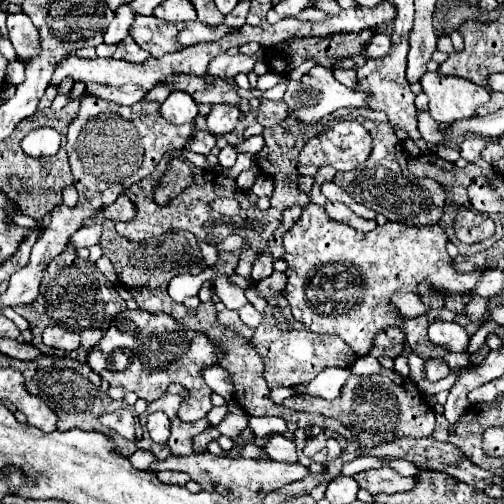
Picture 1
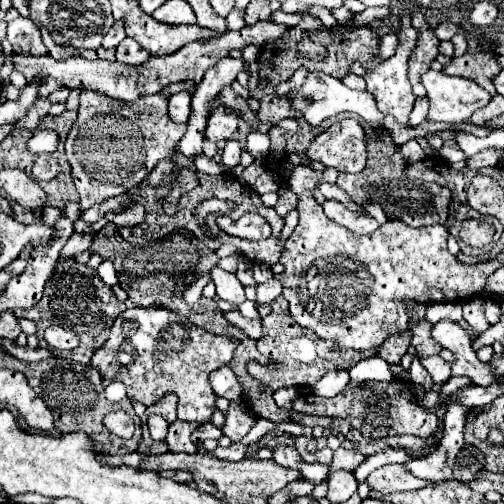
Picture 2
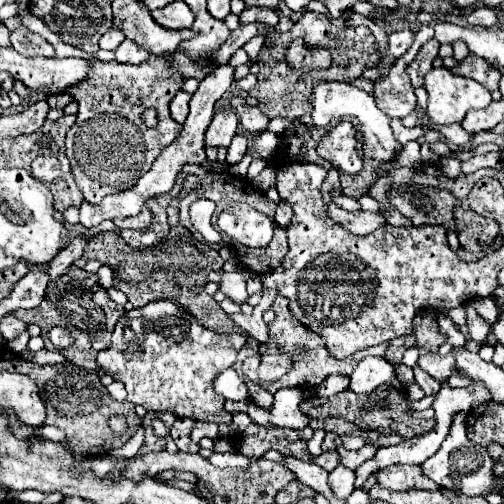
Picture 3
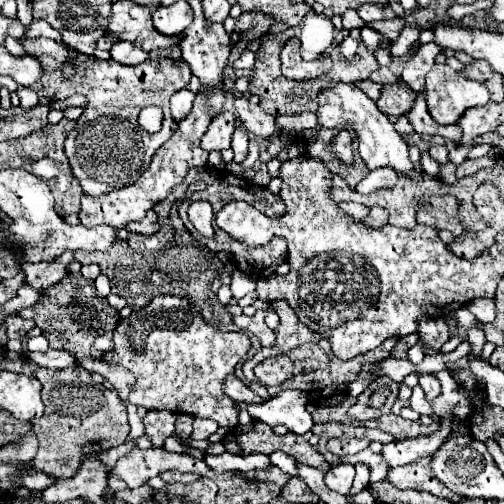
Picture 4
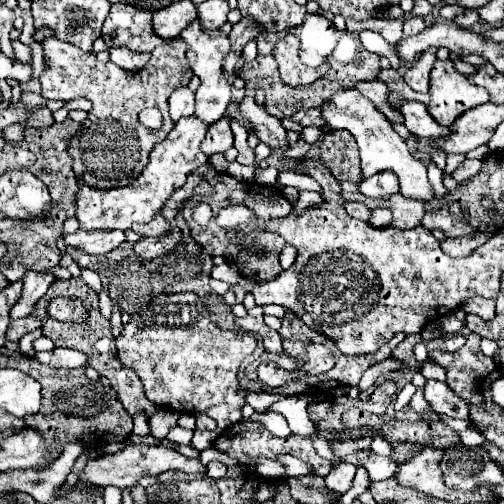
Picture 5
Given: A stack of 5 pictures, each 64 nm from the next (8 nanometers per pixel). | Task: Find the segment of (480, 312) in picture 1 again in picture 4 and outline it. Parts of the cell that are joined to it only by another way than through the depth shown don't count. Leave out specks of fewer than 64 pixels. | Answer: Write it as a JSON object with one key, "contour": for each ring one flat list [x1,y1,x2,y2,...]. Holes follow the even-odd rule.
{"contour":[[476,324,476,326,472,326,472,328,468,330,468,342,472,344,472,354,480,356,482,346,486,344,486,336,484,336,484,330,482,330,480,324]]}

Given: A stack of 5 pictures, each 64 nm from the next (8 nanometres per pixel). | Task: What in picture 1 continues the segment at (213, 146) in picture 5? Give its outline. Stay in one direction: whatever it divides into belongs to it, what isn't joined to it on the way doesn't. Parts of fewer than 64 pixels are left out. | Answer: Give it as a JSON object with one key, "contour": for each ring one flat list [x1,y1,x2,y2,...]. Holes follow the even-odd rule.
{"contour":[[214,104,210,108,210,114,206,116,208,132,214,136,228,134,236,128,238,118,240,118,240,110,236,104]]}

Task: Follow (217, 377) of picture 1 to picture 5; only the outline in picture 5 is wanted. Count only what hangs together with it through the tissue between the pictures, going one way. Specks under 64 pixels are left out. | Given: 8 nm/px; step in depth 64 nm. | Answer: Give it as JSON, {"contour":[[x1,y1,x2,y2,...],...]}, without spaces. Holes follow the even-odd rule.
{"contour":[[240,390,240,394,244,396,244,400,246,400,246,404,250,404,254,410,266,410,274,400,280,400,282,396,274,396,274,394,270,394,270,392,250,392,250,390]]}

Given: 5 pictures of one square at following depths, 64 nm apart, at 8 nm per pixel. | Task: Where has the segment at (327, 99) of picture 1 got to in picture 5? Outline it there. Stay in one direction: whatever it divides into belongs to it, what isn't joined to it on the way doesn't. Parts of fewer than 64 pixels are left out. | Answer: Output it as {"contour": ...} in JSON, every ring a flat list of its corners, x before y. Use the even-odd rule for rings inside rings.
{"contour":[[346,88,338,90,328,102,320,106,324,124,328,128,344,128,354,134,358,148,360,148,360,160,362,160,362,172,364,178,380,172,380,170,392,170,400,178,400,192,408,198,420,198,420,200,430,200,434,196,434,190,428,182,426,176,426,164,416,160,406,142,394,132,390,120,362,94,356,92,356,88]]}

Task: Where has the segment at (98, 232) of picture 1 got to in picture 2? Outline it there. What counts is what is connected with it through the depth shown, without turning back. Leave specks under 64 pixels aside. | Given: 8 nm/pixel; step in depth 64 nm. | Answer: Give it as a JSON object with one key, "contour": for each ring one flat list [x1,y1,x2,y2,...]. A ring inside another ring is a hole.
{"contour":[[74,232,74,234,70,236,70,240,66,242,66,246,62,248,60,260,64,260,64,258,74,258,78,252,88,250,88,248,92,246,92,242,94,242,94,236,96,236,96,232,88,232,88,234,78,234,78,232]]}

